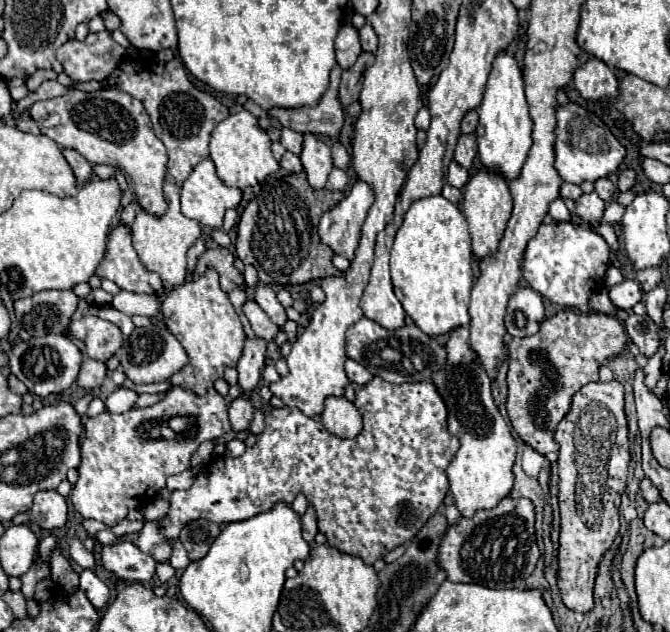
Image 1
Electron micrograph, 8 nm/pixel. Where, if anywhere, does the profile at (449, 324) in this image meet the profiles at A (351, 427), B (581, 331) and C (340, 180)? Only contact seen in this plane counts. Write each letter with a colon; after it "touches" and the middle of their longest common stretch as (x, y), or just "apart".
A: apart
B: apart
C: apart

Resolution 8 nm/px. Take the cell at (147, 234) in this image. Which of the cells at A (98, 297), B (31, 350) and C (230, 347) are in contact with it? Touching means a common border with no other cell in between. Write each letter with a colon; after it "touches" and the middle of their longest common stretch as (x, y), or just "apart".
A: apart
B: apart
C: touches (175, 287)

